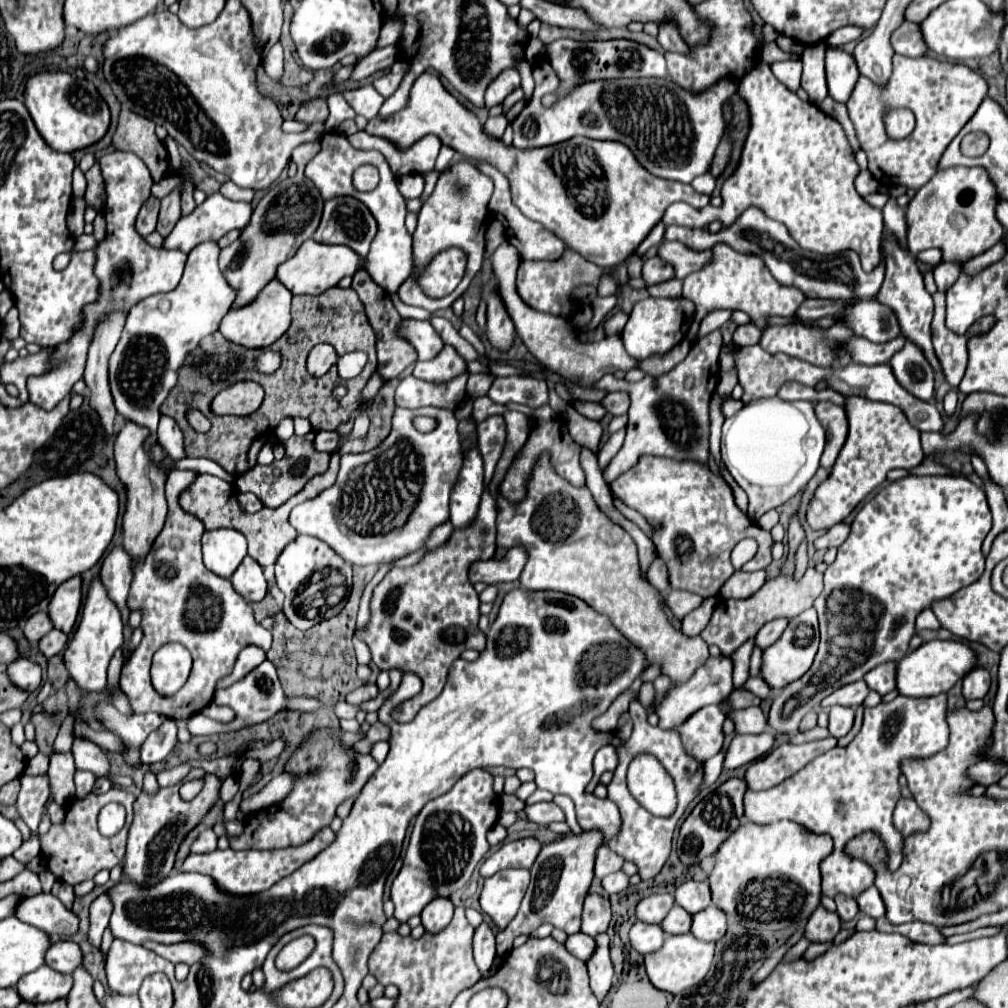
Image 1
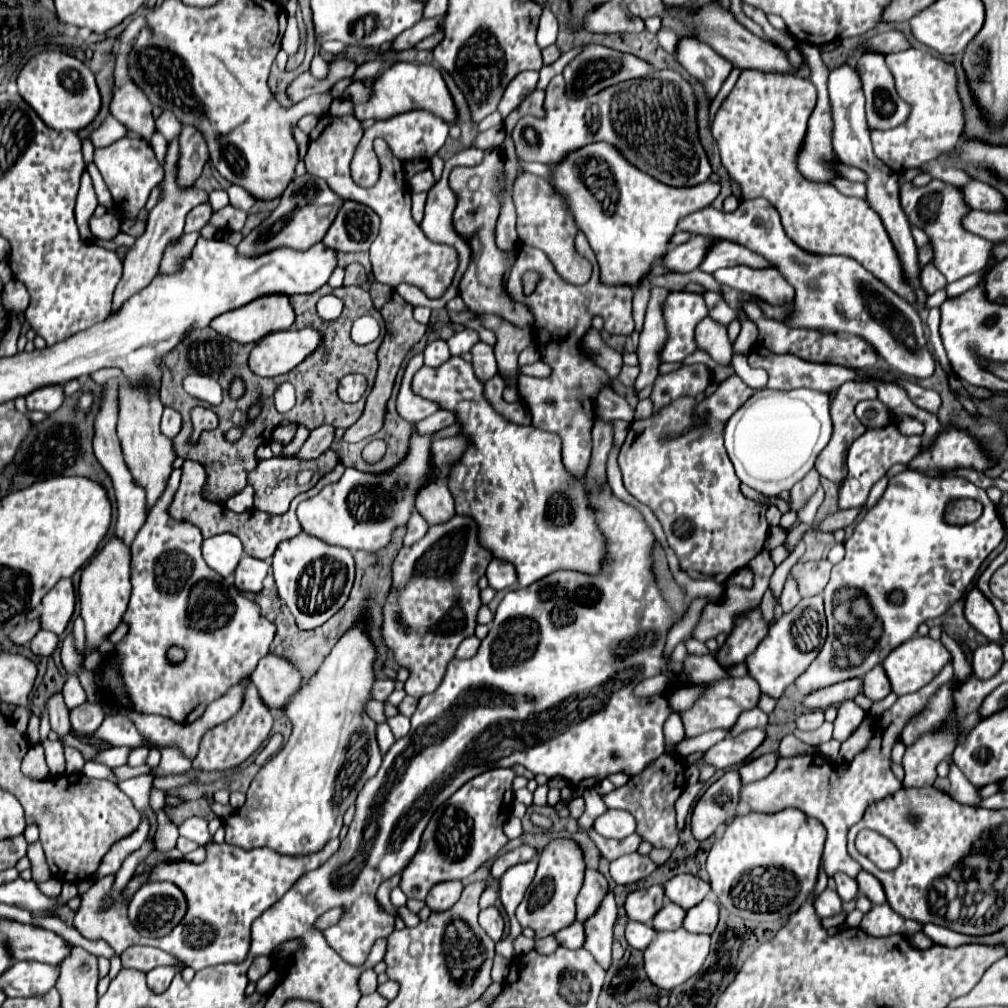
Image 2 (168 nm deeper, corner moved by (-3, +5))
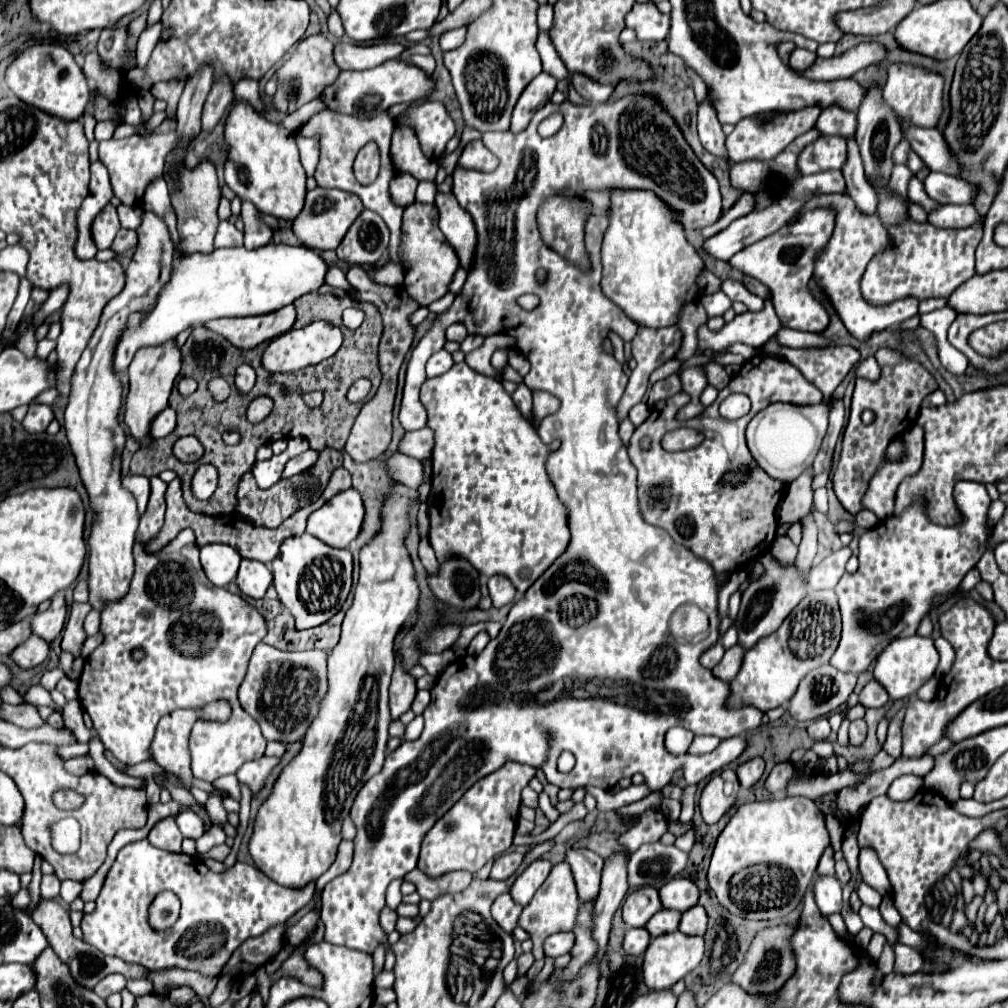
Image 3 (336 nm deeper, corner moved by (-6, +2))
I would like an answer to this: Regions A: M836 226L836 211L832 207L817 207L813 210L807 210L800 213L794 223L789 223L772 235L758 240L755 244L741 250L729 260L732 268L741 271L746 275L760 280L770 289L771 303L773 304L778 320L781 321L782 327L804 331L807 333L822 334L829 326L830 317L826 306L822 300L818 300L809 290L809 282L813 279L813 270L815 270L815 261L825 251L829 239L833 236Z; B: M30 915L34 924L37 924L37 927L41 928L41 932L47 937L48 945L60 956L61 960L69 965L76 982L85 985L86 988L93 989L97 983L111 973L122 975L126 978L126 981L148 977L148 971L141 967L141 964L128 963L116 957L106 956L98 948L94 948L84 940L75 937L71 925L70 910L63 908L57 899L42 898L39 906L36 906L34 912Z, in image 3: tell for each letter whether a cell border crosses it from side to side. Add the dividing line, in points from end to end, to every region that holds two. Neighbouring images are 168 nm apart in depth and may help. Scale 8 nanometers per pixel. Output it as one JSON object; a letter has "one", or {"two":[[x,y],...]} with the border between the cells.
{"A":"one","B":"one"}

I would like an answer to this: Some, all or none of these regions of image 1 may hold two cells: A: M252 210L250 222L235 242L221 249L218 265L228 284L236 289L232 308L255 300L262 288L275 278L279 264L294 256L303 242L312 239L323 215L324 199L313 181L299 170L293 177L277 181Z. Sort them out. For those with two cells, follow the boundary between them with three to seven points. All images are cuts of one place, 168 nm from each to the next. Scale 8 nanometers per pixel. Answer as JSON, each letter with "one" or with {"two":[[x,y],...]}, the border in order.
{"A":"one"}

